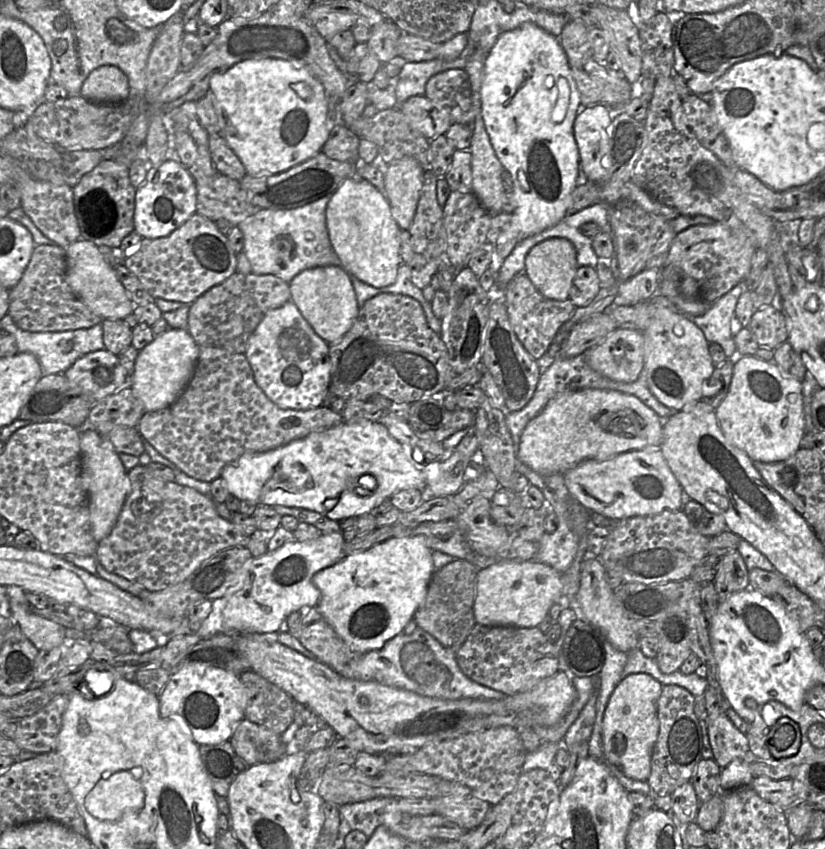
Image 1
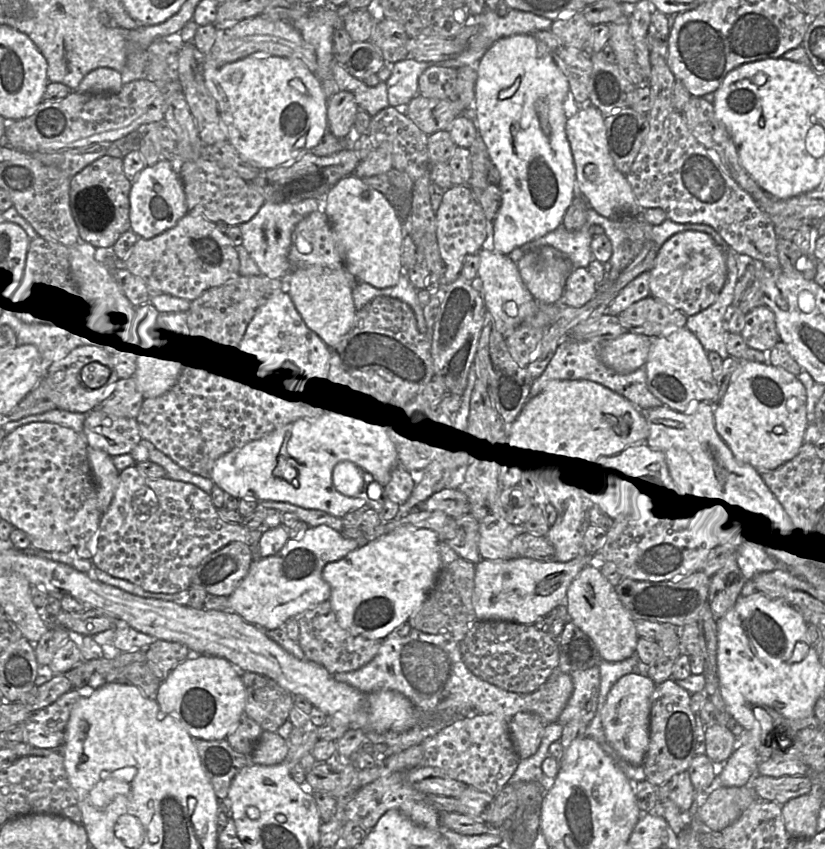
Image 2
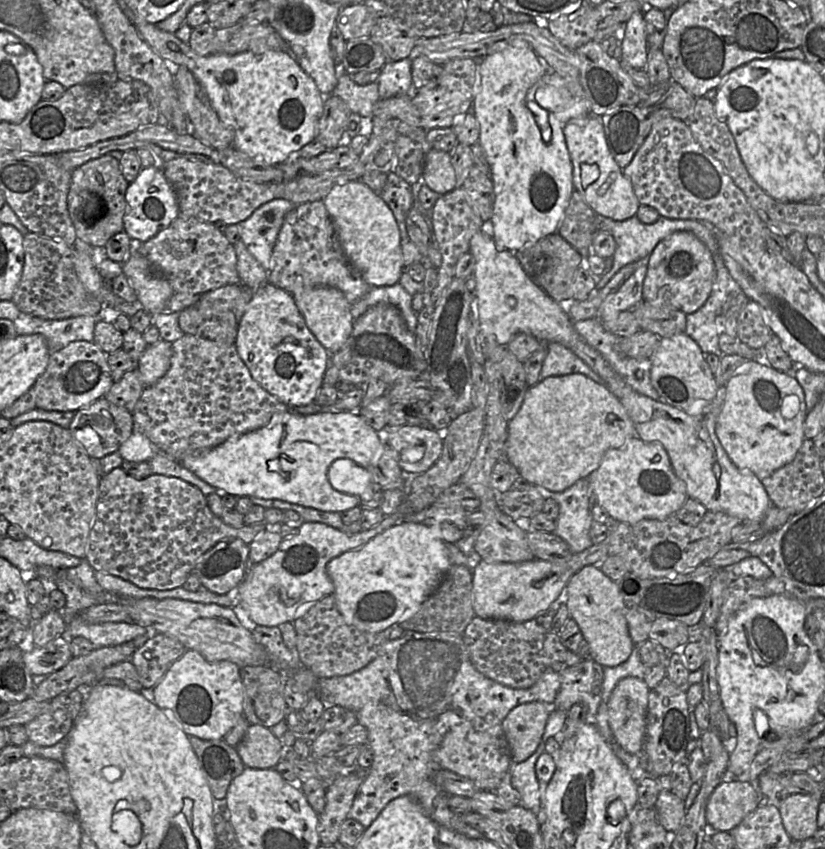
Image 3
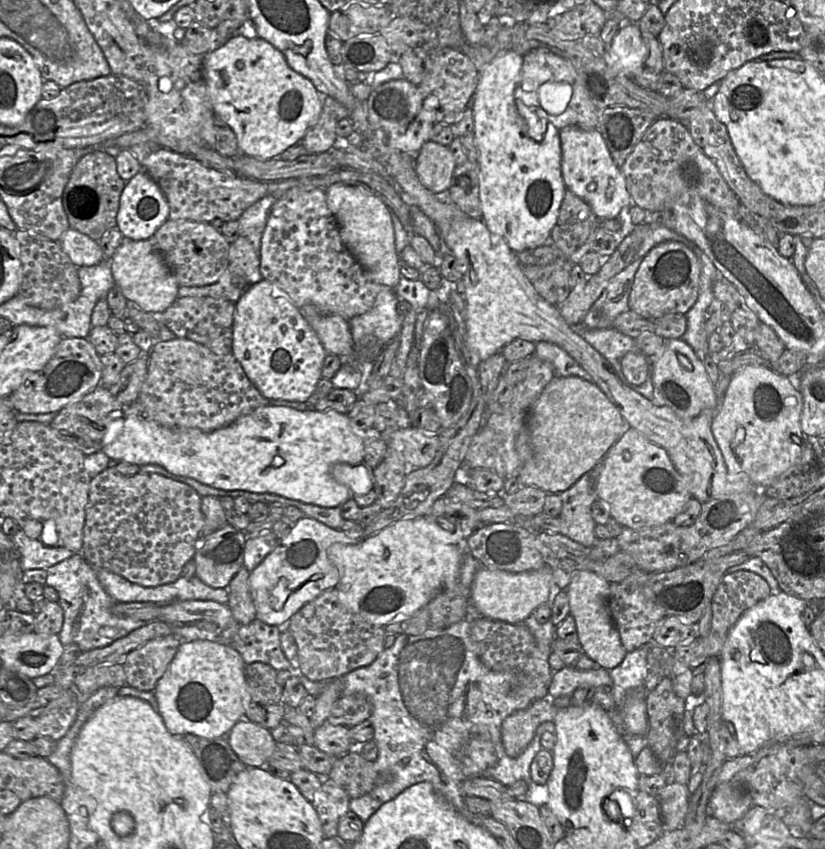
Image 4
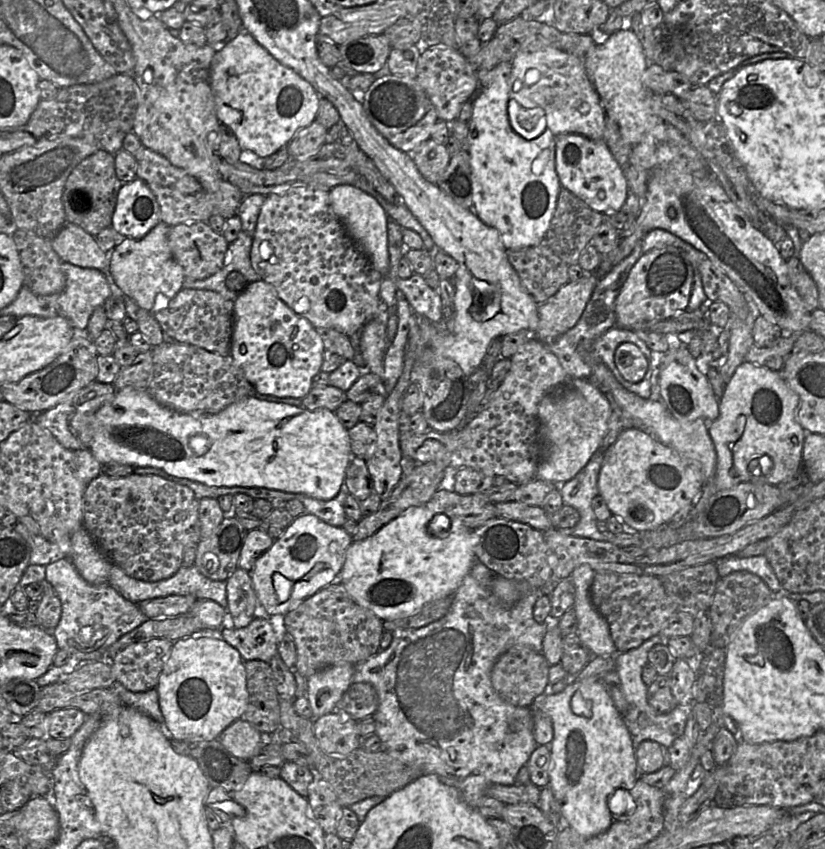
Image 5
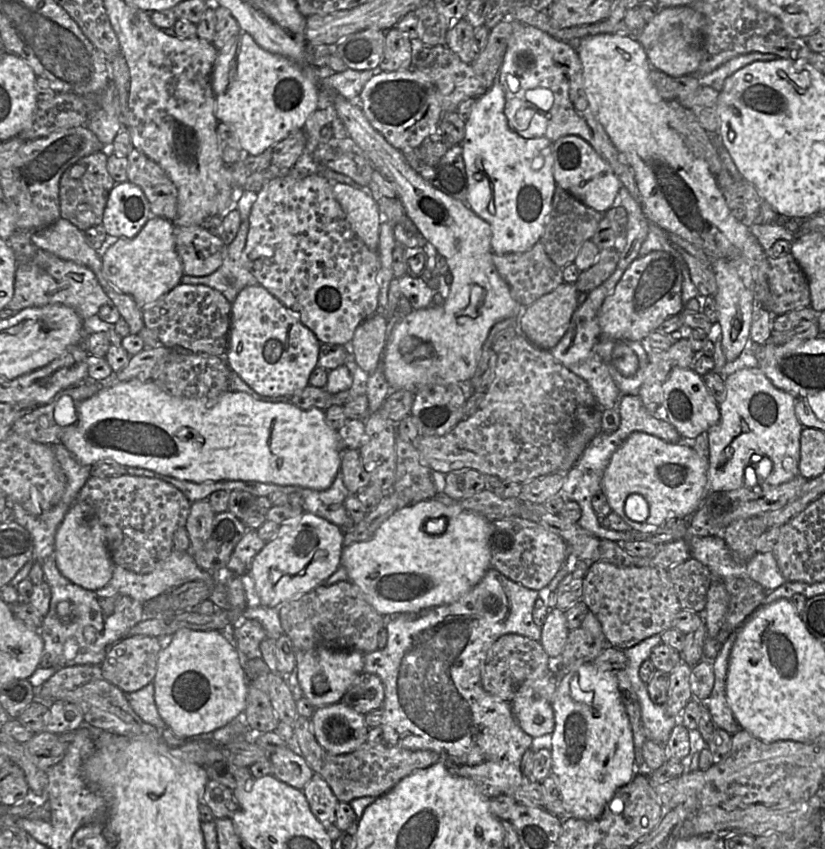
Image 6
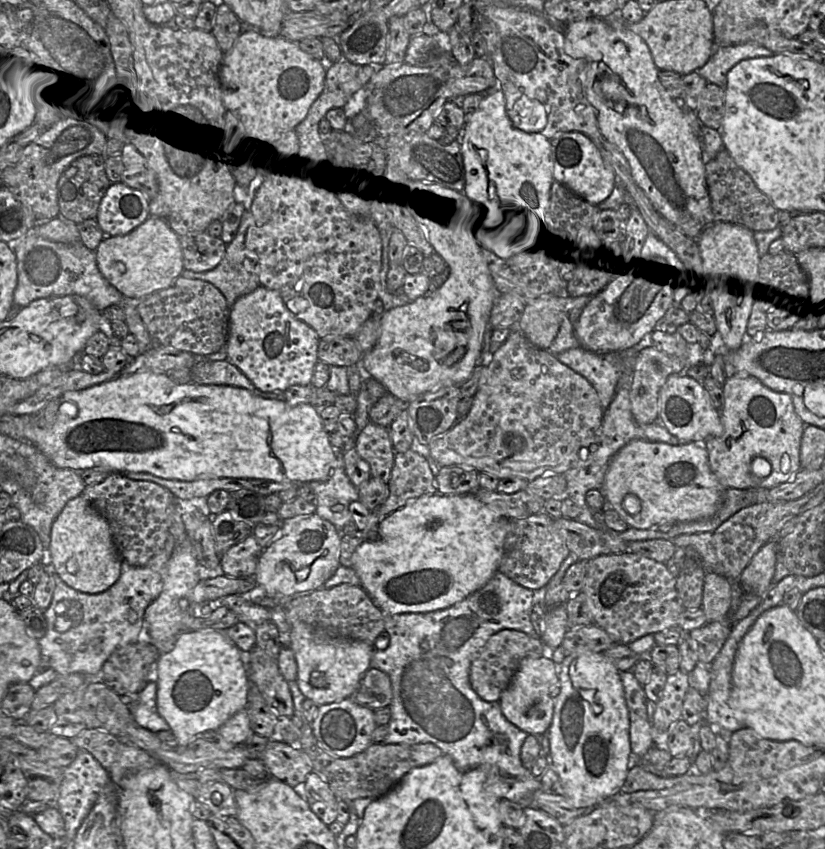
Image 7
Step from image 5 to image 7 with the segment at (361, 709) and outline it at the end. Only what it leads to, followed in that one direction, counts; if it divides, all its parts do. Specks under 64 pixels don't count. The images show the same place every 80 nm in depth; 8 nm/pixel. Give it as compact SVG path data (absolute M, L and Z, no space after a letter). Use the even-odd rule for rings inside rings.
M370 667L349 698L356 704L373 711L387 707L392 699L389 676L379 669Z

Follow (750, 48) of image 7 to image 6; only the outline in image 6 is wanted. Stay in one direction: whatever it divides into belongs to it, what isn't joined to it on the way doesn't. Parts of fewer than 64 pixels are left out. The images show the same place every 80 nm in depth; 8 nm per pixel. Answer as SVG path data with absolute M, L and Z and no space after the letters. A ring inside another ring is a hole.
M751 52L742 54L730 59L711 73L699 76L700 84L710 86L720 93L725 79L739 69L755 61L772 61L778 58L780 58L778 55L772 53Z

